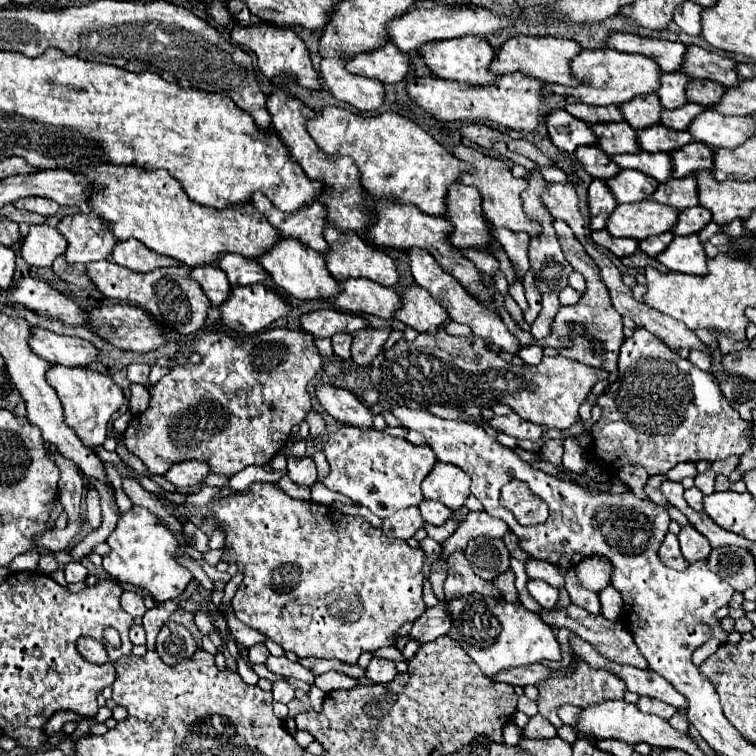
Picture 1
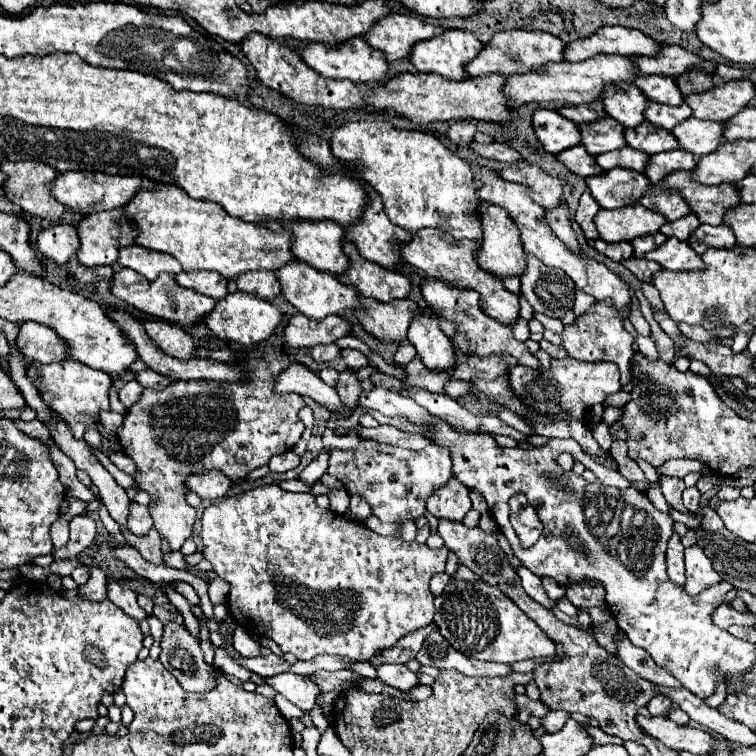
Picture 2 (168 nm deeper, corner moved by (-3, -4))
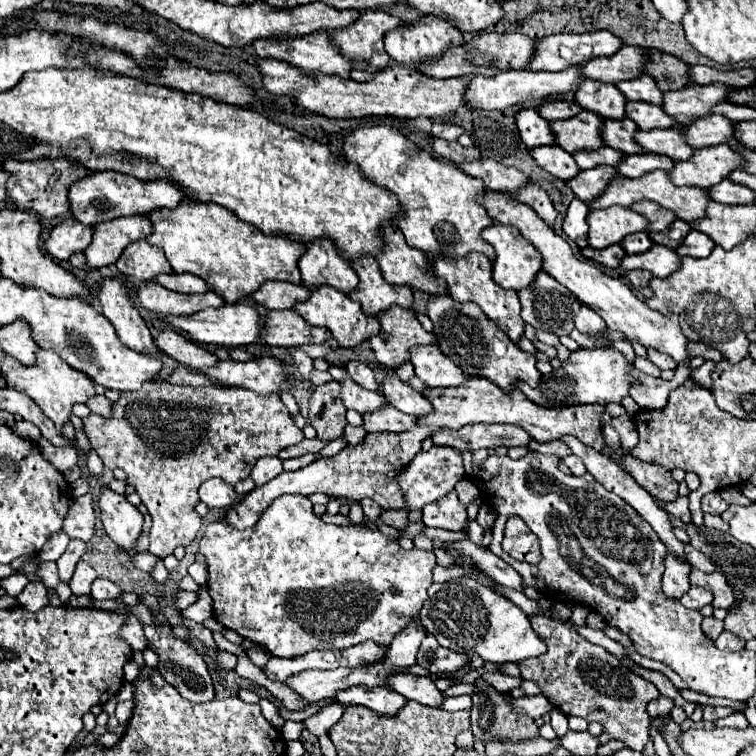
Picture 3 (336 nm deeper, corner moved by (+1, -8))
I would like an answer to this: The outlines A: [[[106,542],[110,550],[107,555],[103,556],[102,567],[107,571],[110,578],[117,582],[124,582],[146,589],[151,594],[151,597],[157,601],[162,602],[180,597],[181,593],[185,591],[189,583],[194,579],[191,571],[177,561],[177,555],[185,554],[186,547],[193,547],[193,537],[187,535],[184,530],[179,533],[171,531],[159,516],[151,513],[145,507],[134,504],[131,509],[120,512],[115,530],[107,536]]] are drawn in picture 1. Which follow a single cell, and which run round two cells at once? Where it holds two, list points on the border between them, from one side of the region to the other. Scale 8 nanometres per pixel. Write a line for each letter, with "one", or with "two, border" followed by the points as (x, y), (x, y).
A: one

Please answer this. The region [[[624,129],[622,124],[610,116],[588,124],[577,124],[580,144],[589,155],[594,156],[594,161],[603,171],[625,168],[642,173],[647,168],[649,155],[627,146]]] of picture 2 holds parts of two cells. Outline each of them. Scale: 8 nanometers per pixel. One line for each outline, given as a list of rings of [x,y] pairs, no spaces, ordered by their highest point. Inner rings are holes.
[[[610,116],[588,124],[577,124],[577,131],[580,131],[581,136],[580,144],[593,156],[626,147],[624,129],[622,124]]]
[[[626,146],[623,149],[612,150],[612,152],[594,156],[594,161],[596,161],[603,171],[614,168],[625,168],[642,173],[647,168],[648,158],[649,155],[647,153]]]

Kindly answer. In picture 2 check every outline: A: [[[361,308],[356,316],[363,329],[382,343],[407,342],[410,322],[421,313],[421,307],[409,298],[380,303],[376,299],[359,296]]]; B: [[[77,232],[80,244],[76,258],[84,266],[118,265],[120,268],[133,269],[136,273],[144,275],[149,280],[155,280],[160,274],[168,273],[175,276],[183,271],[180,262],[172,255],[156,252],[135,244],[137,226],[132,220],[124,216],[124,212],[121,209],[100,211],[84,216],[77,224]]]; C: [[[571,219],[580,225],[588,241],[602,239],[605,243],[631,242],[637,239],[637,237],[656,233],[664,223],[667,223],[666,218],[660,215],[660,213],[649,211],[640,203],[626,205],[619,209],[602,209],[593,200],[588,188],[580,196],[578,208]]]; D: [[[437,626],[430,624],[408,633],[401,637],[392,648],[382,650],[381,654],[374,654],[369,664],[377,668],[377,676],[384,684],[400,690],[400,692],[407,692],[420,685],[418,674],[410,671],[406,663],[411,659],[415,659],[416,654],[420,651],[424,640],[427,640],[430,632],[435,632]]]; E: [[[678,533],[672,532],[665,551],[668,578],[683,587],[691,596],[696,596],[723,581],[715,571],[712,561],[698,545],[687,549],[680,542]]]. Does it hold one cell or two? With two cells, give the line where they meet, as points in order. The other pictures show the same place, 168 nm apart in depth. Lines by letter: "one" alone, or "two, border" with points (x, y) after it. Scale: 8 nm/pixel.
A: one
B: two, border (134, 244), (128, 244), (118, 252), (116, 264)
C: two, border (601, 208), (593, 217), (594, 226), (599, 238)
D: two, border (405, 664), (383, 663), (377, 668)
E: two, border (685, 549), (685, 579), (683, 586)

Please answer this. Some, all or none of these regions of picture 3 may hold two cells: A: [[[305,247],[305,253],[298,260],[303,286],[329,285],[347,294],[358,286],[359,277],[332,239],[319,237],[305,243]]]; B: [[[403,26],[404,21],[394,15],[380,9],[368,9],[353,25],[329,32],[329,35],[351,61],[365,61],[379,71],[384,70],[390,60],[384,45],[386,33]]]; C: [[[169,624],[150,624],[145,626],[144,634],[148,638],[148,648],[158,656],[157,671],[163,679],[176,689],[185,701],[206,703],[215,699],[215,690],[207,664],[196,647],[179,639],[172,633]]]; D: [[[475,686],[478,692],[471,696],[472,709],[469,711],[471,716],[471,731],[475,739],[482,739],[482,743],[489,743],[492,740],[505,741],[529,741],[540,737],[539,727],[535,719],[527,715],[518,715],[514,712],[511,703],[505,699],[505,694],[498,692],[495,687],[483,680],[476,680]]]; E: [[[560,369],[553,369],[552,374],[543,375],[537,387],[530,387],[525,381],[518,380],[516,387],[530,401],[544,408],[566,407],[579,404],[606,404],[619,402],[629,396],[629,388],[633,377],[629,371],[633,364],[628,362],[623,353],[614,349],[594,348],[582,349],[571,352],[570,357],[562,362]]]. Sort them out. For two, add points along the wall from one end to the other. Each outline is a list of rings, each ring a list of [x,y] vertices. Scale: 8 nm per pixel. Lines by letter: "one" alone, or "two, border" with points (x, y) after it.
A: one
B: one
C: one
D: one
E: one

